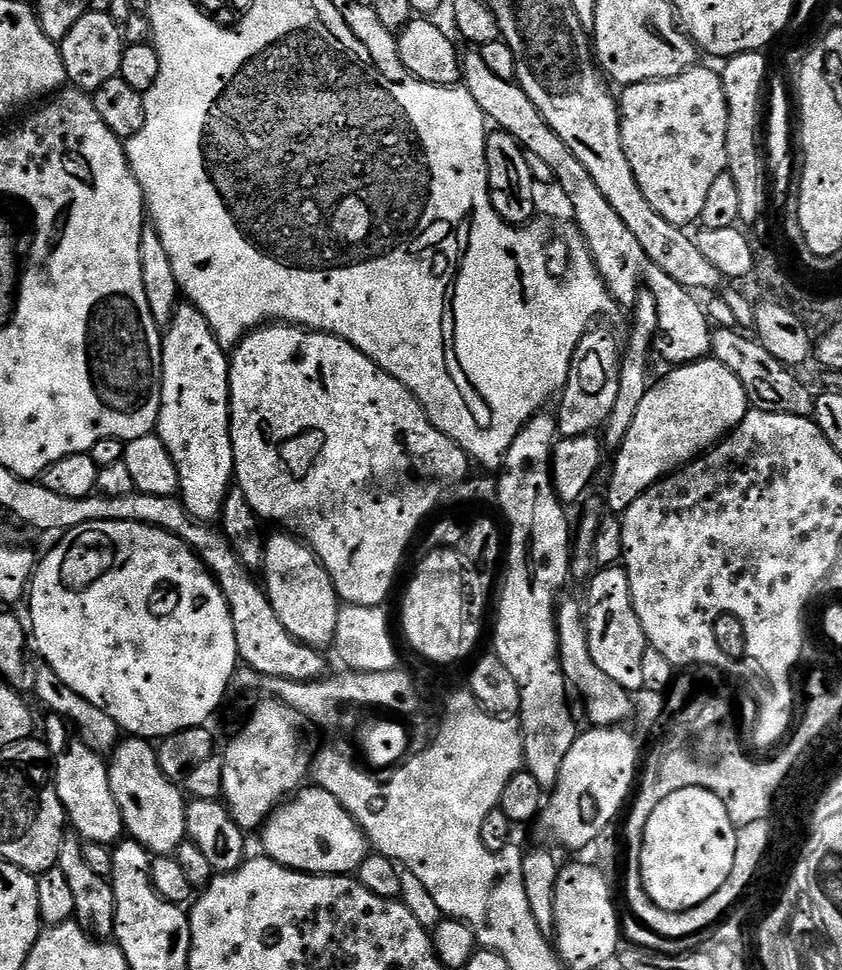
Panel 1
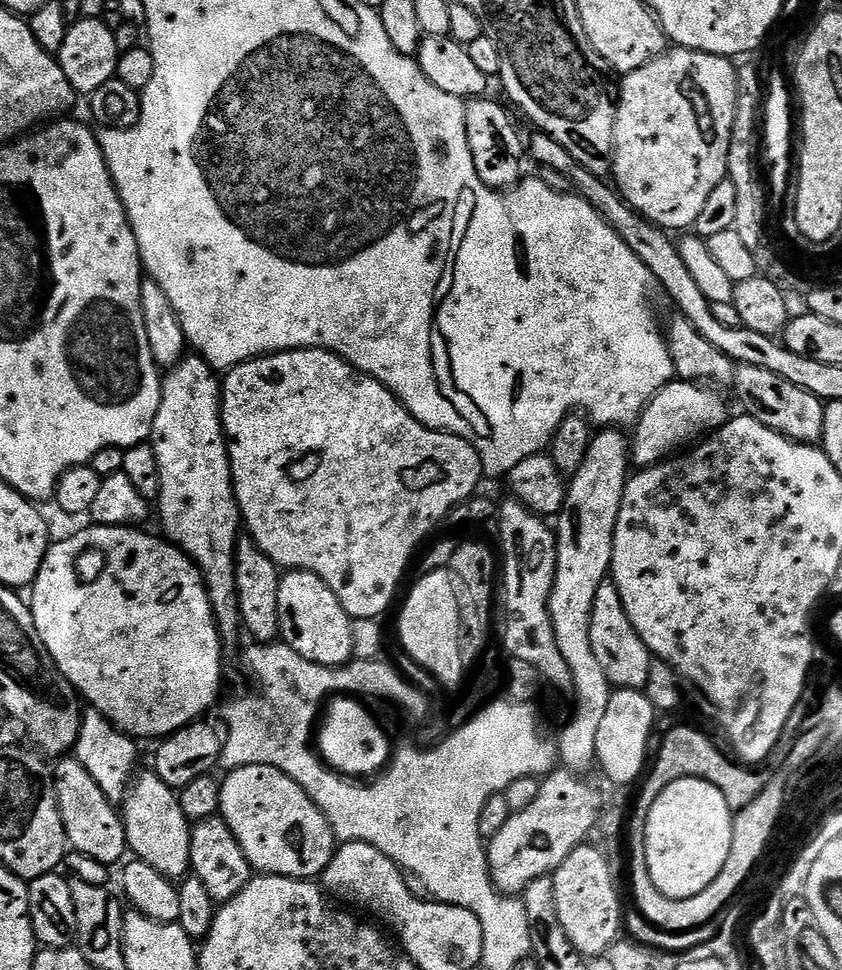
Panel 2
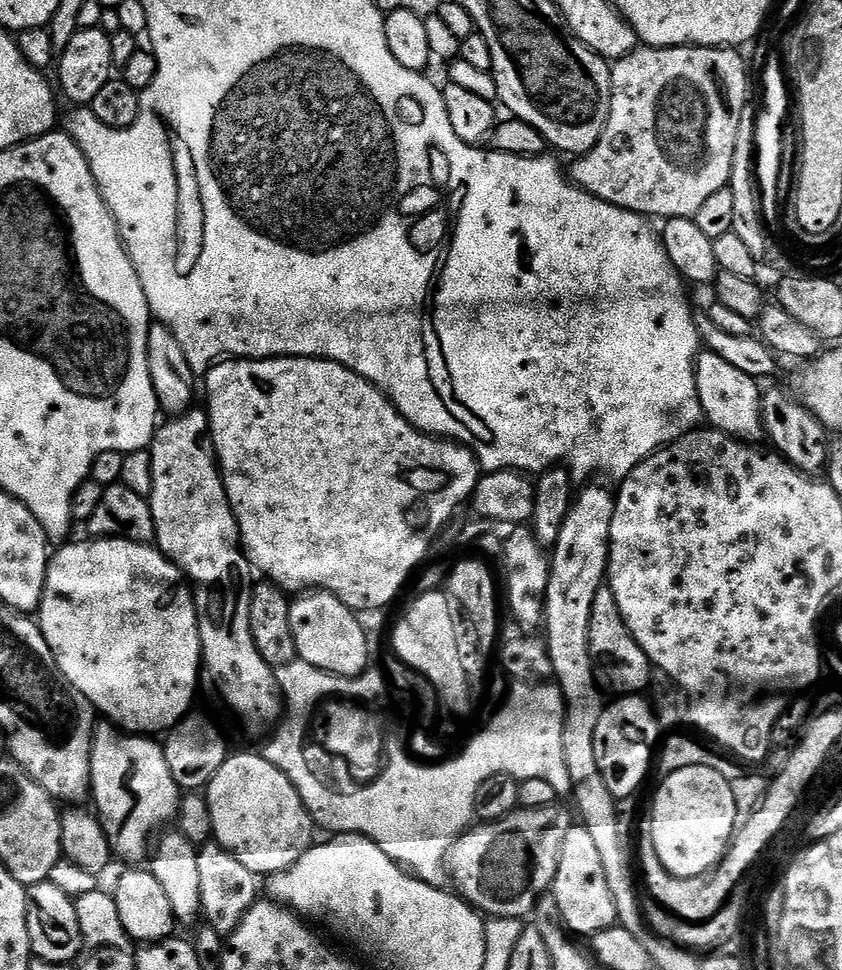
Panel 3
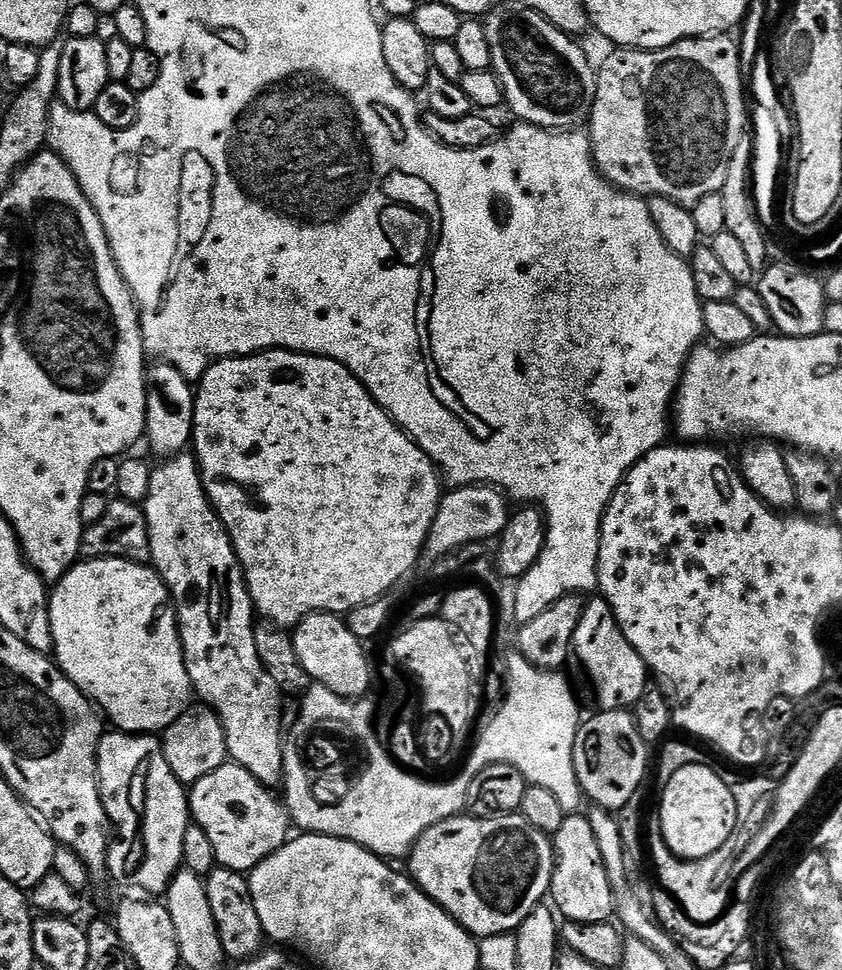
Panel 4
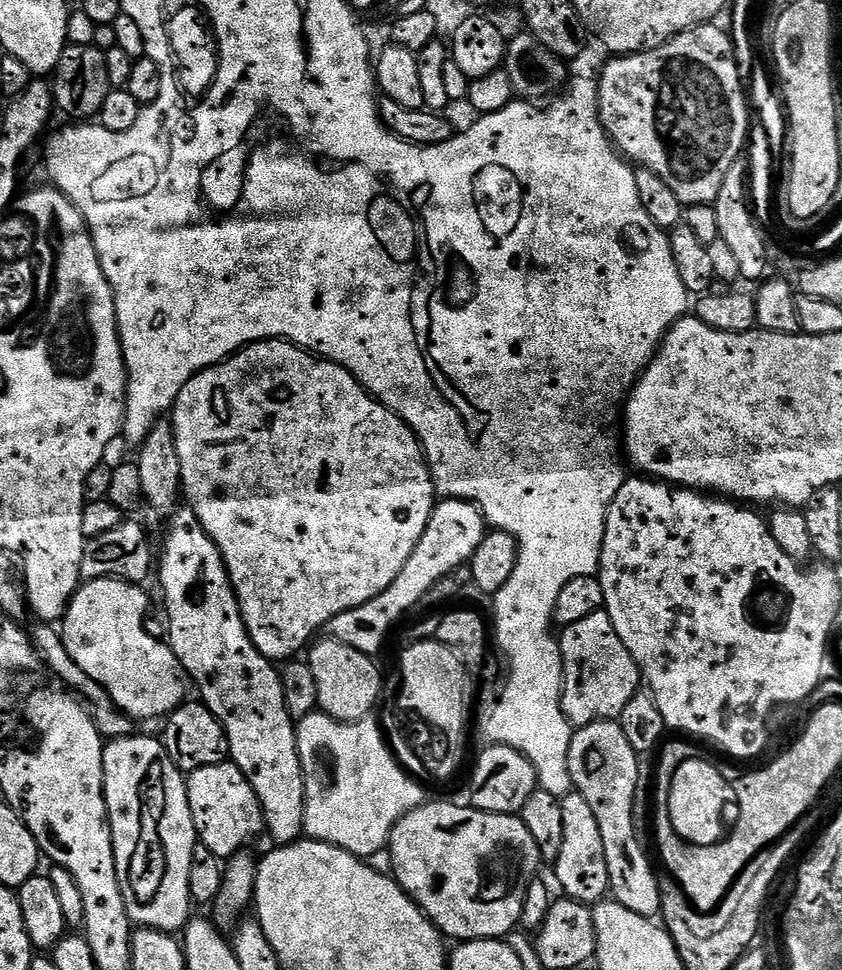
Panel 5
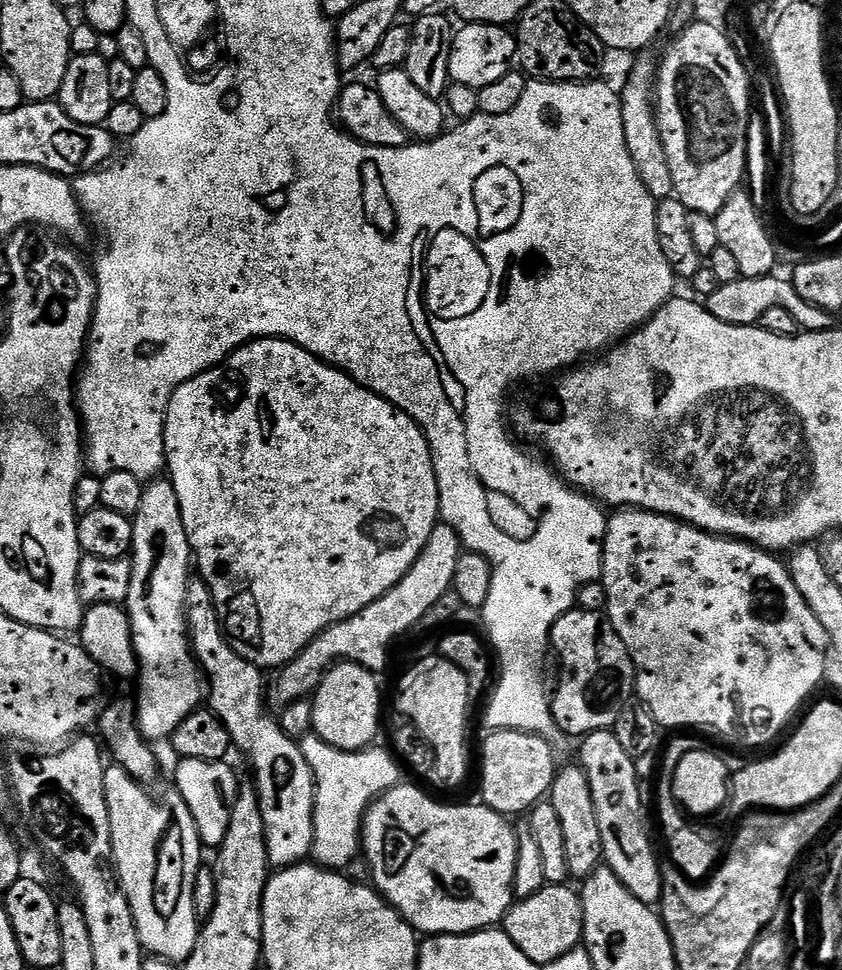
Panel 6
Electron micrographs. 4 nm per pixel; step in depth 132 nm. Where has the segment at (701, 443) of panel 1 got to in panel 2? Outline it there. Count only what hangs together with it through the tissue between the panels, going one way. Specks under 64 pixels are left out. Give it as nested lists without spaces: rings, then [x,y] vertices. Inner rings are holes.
[[[681,379],[663,388],[645,406],[643,414],[634,425],[636,433],[630,436],[631,463],[637,469],[658,464],[724,425],[730,418],[730,411],[728,412],[727,402],[716,392],[719,391],[715,387],[701,386],[699,383]],[[683,444],[688,445],[683,446]]]

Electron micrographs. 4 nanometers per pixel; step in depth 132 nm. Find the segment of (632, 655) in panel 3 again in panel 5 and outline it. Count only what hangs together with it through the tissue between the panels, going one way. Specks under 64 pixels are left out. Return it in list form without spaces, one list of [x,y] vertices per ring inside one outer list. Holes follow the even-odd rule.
[[[603,610],[594,612],[560,633],[558,651],[564,667],[564,692],[560,701],[573,729],[597,724],[599,720],[619,721],[626,702],[642,686],[642,677],[622,638],[618,638],[610,614]]]

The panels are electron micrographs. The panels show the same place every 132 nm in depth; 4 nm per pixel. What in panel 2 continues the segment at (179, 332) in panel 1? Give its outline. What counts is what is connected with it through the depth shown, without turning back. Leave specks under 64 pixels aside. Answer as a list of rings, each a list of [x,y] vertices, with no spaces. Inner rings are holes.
[[[195,354],[185,355],[184,359],[176,363],[176,367],[171,369],[163,377],[160,385],[160,405],[158,414],[154,418],[150,443],[154,450],[154,458],[158,458],[158,474],[160,475],[160,524],[164,527],[163,535],[171,543],[175,544],[185,556],[189,556],[200,569],[200,574],[204,578],[204,586],[208,590],[208,597],[212,603],[212,613],[216,619],[216,629],[220,632],[221,641],[225,645],[231,646],[239,636],[242,636],[242,625],[240,622],[240,607],[238,606],[238,589],[236,589],[236,579],[234,578],[234,566],[236,565],[236,542],[242,535],[242,517],[240,507],[236,505],[236,491],[232,485],[232,467],[228,461],[228,442],[224,434],[224,422],[220,415],[220,402],[222,399],[222,380],[215,368],[211,368],[200,356]]]

